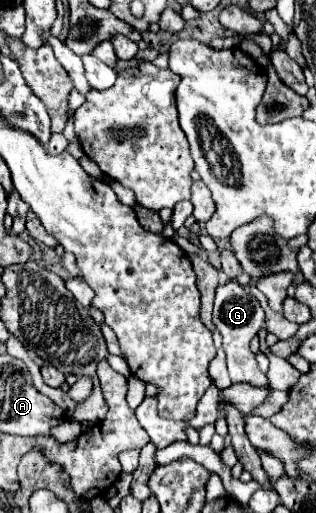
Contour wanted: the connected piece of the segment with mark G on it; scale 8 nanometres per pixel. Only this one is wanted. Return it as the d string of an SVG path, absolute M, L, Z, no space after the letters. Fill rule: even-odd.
M228 280L226 284L216 288L214 324L222 336L222 346L226 352L226 362L228 362L228 372L230 372L232 382L248 382L252 386L270 388L266 374L260 372L256 356L250 350L250 340L264 326L264 310L258 304L258 300L250 292L246 292L246 288L240 286L236 280Z

